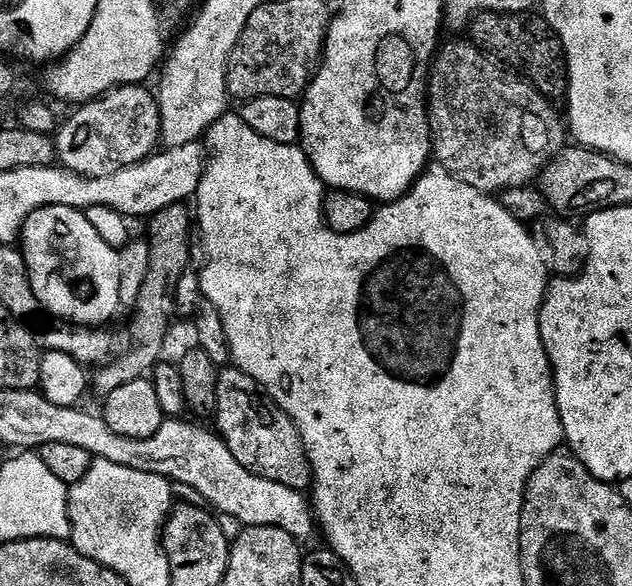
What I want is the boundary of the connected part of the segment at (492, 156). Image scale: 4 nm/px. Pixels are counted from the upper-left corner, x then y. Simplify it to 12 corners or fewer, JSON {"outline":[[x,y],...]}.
{"outline":[[474,43],[430,65],[433,159],[487,194],[567,143],[555,101]]}

